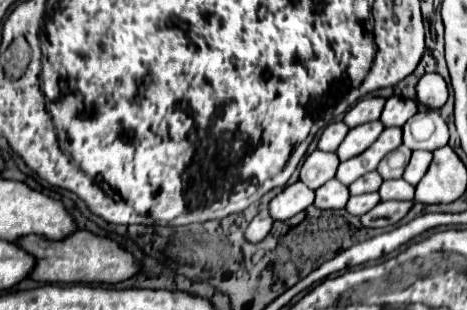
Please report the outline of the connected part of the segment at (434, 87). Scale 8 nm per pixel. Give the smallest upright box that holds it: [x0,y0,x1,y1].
[417,74,449,108]

